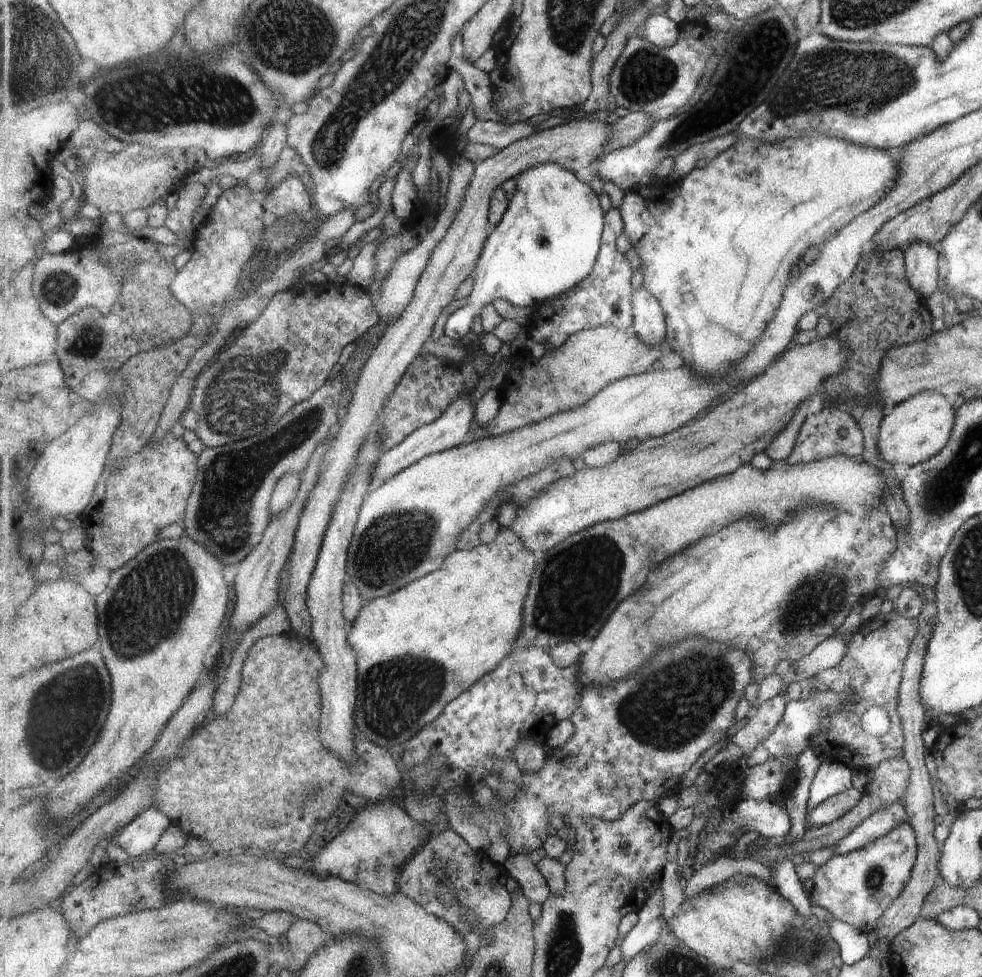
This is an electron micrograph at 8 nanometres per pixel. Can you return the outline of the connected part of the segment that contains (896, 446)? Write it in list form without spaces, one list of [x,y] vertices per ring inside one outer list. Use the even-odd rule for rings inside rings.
[[[923,391],[895,405],[890,414],[883,415],[876,432],[876,451],[883,461],[891,466],[905,464],[912,467],[935,456],[947,444],[954,410],[952,399],[942,394]]]

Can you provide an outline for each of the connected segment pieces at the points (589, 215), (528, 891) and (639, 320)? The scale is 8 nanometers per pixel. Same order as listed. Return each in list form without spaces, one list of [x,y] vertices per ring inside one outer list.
[[[549,163],[546,165],[539,165],[538,167],[529,169],[517,178],[518,187],[510,200],[509,208],[507,209],[505,216],[502,218],[502,222],[491,230],[490,235],[485,241],[481,256],[477,261],[476,269],[473,274],[476,281],[474,282],[474,289],[469,298],[469,304],[461,309],[457,309],[446,322],[444,334],[450,338],[461,340],[467,332],[471,332],[473,320],[475,320],[477,316],[481,316],[483,307],[491,304],[495,298],[505,299],[510,304],[518,306],[519,308],[529,308],[530,306],[536,309],[540,303],[543,303],[548,298],[553,298],[553,296],[558,297],[560,294],[570,292],[571,288],[575,288],[576,284],[585,280],[594,269],[596,260],[598,259],[600,253],[600,248],[602,247],[602,234],[604,233],[604,228],[606,226],[607,214],[603,210],[601,202],[599,202],[599,195],[597,196],[597,194],[589,188],[589,185],[587,186],[587,184],[583,184],[583,182],[575,176],[573,171],[558,164]]]
[[[513,853],[507,856],[503,865],[507,868],[508,875],[519,882],[521,891],[529,901],[542,905],[552,895],[534,856]]]
[[[648,288],[634,292],[634,326],[632,331],[646,345],[659,347],[666,342],[667,324],[661,301]]]

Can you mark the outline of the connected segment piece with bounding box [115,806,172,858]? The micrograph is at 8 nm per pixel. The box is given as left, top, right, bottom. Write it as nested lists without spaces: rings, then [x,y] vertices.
[[[151,806],[122,828],[115,840],[129,858],[139,858],[155,850],[156,844],[171,823],[170,817],[161,812],[159,807]]]

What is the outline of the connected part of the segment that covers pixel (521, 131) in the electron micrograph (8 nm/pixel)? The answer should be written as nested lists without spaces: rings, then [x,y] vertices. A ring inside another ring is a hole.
[[[525,120],[517,124],[503,124],[493,121],[477,121],[475,126],[468,131],[469,141],[475,144],[489,144],[503,150],[510,147],[514,142],[531,136],[546,125],[527,126]]]

